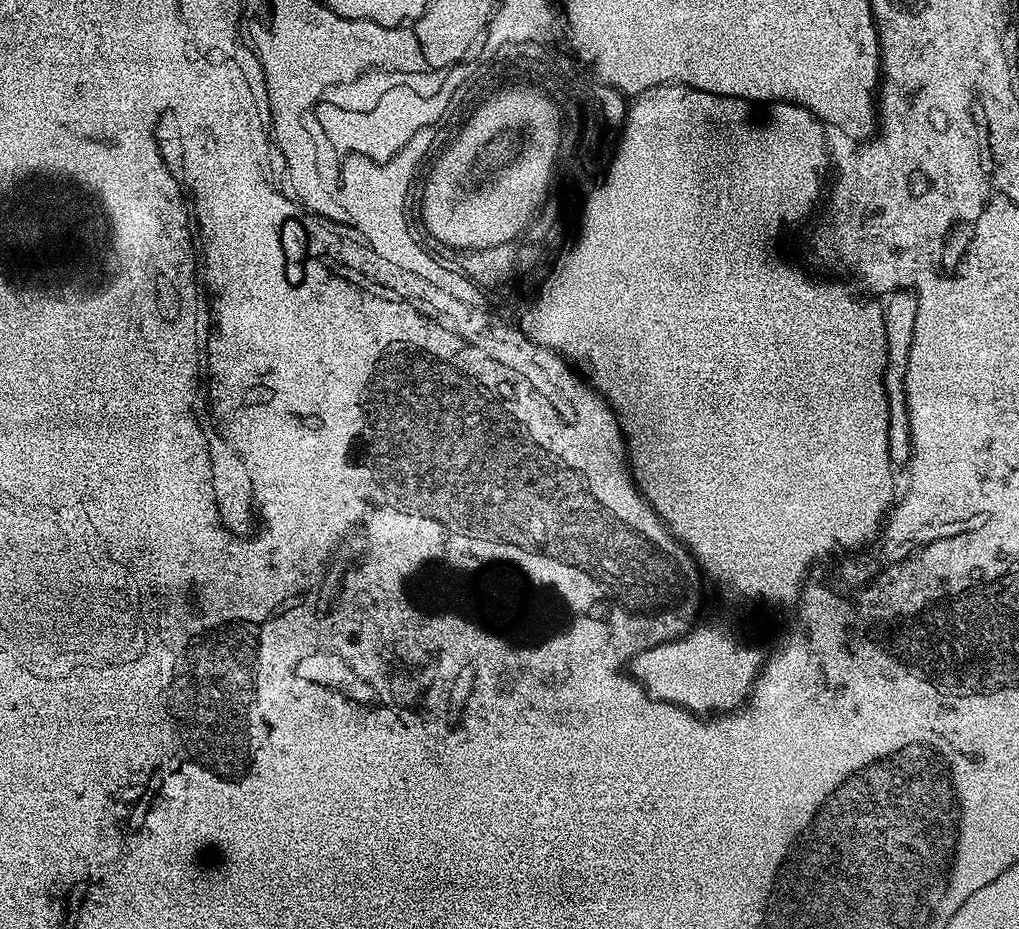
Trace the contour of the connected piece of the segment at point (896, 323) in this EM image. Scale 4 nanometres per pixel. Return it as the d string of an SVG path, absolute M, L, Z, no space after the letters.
M892 290L883 297L884 321L886 322L886 366L884 367L884 385L888 403L888 449L893 465L907 466L914 455L914 434L910 430L908 413L908 363L910 346L916 337L918 322L918 302L912 290Z

